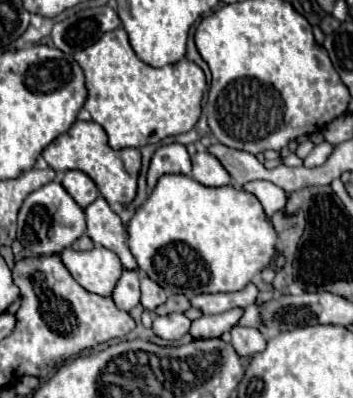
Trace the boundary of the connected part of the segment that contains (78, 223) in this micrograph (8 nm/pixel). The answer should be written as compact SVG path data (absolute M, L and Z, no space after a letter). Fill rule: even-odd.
M51 181L41 189L33 191L19 209L17 239L21 245L37 255L53 255L67 249L75 239L85 233L83 209L73 201L73 197L63 189L61 183Z

